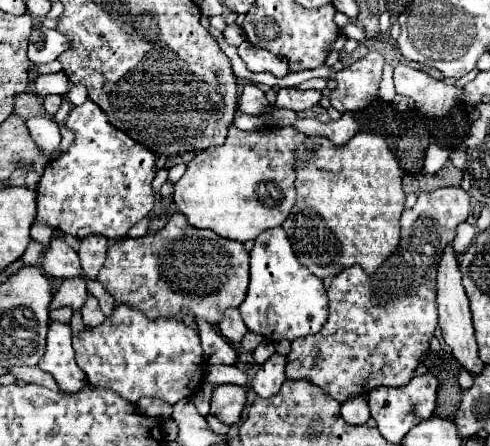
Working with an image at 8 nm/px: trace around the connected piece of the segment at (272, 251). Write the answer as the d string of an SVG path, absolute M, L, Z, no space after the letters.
M282 227L268 229L258 235L250 251L250 287L240 305L242 319L252 333L268 341L300 339L318 333L328 319L328 295L324 281L304 267L292 251L288 235Z

